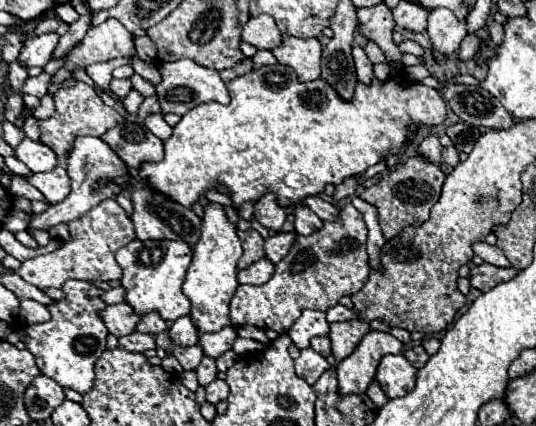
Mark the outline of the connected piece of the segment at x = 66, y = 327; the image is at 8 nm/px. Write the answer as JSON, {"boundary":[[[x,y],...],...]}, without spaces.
{"boundary":[[[69,279],[63,285],[63,293],[63,299],[49,303],[47,311],[51,313],[51,319],[47,323],[21,323],[17,327],[23,329],[23,343],[35,355],[37,367],[43,375],[55,379],[61,387],[71,387],[79,393],[87,393],[93,387],[95,361],[107,349],[109,331],[101,319],[101,311],[107,307],[107,303],[103,301],[103,289],[87,281]]]}

